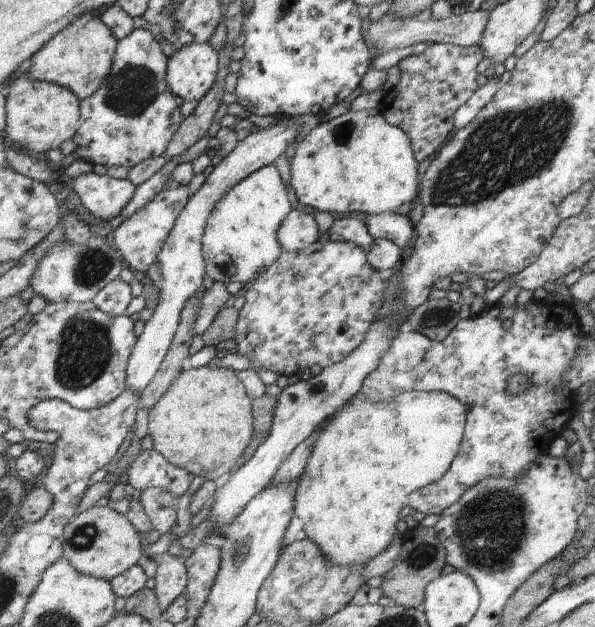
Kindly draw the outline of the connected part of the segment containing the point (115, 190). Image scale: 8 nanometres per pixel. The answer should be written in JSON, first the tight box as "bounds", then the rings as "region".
{"bounds":[68,172,137,221],"region":[[[93,172],[68,180],[68,183],[70,189],[78,194],[84,208],[106,221],[121,216],[123,208],[133,200],[137,190],[137,185],[128,178],[115,179]]]}

